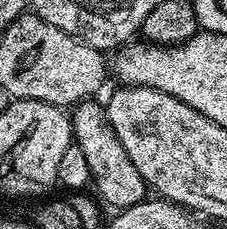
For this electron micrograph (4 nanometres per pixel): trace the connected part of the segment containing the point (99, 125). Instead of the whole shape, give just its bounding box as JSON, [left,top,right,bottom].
[71,100,147,212]

